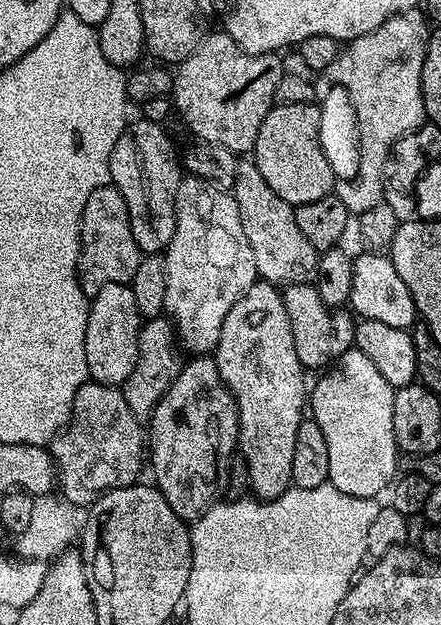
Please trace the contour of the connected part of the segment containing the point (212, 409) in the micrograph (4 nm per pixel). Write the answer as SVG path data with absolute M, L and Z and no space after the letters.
M196 354L189 360L192 361L181 367L180 373L152 412L146 428L146 448L150 453L150 468L152 464L152 472L156 475L155 487L160 489L166 502L170 502L170 510L174 510L174 514L186 522L194 522L211 504L217 503L219 496L216 495L225 487L228 464L238 448L240 423L236 399L222 382L215 359L208 354Z

